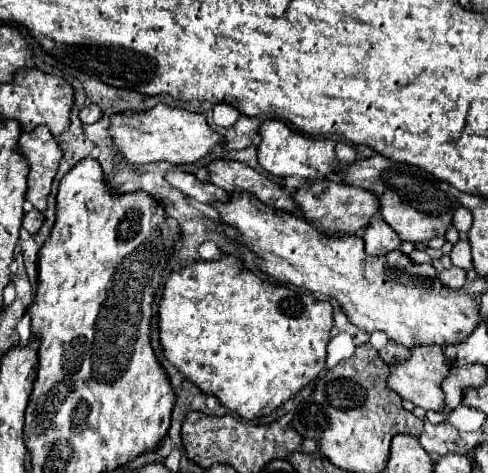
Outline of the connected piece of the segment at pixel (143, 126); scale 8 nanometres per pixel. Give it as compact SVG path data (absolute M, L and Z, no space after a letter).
M157 104L155 108L139 114L117 114L111 116L109 128L115 146L125 154L125 158L133 164L149 164L149 162L169 162L169 164L193 164L205 156L209 156L217 146L225 142L205 120L205 114L187 112L181 108L171 108L165 104Z

